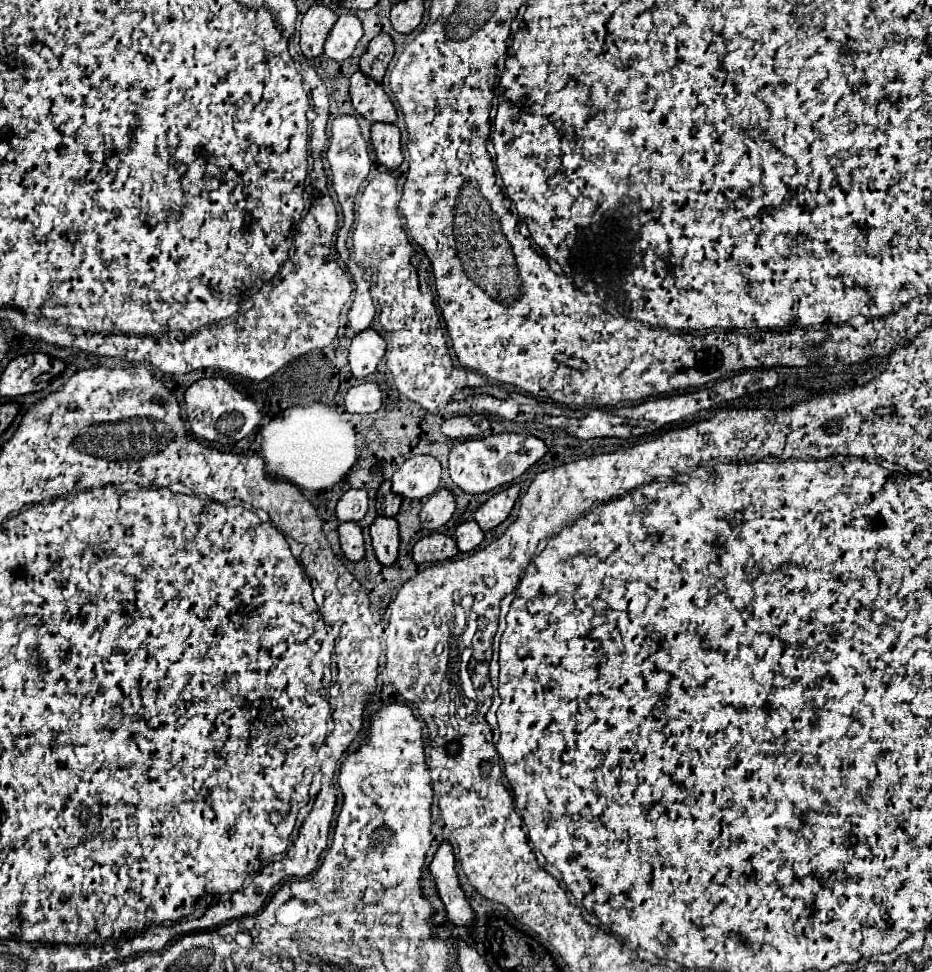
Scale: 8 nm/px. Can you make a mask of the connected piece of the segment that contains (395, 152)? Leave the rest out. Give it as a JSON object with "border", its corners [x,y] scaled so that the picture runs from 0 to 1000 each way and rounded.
{"border":[[[400,127],[398,129],[398,149],[405,164],[415,174],[424,174],[432,166],[430,157],[430,135],[424,127]]]}

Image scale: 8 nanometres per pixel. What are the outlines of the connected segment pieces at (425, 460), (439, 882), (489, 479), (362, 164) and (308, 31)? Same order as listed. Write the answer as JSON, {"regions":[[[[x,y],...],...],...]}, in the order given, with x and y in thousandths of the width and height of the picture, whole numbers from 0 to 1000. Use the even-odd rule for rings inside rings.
{"regions":[[[[445,468],[437,472],[420,491],[420,503],[439,513],[465,509],[471,501],[473,478],[462,468]]],[[[475,865],[460,890],[460,898],[467,906],[467,915],[471,919],[471,925],[475,927],[480,935],[480,945],[486,952],[503,952],[508,950],[508,937],[503,933],[503,927],[499,925],[497,917],[492,915],[490,898],[488,898],[488,882],[486,873],[480,865]]],[[[535,445],[525,448],[520,452],[505,452],[490,456],[482,466],[482,489],[486,497],[499,507],[523,507],[540,497],[546,497],[559,491],[572,476],[576,476],[585,468],[587,460],[580,452],[572,448],[555,448],[555,445]]],[[[379,118],[359,120],[355,137],[357,139],[355,139],[355,149],[353,149],[353,155],[351,155],[351,164],[353,164],[353,170],[355,170],[355,178],[357,178],[357,194],[362,199],[362,207],[366,209],[366,217],[368,217],[368,234],[364,236],[364,242],[362,242],[362,260],[370,269],[374,281],[379,283],[381,293],[392,293],[394,281],[387,275],[383,275],[383,271],[374,264],[374,258],[370,254],[370,246],[372,246],[372,240],[379,231],[379,207],[381,207],[381,201],[383,201],[387,188],[396,180],[398,164],[396,164],[396,157],[394,157],[394,147],[392,147],[392,143],[385,135],[385,129],[383,129],[383,120],[379,120]]],[[[334,5],[323,22],[323,52],[327,59],[340,59],[347,55],[349,38],[359,26],[362,13],[347,5]]]]}

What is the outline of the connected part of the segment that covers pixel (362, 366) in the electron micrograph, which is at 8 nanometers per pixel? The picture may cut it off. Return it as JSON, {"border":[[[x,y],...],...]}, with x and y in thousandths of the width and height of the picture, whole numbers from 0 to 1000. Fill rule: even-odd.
{"border":[[[392,338],[383,343],[374,357],[374,378],[381,390],[392,390],[398,386],[413,365],[413,351],[400,341]]]}

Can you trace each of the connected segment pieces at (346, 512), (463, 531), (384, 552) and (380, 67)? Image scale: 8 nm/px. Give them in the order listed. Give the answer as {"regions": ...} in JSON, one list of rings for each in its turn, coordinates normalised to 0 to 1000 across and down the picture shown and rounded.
{"regions":[[[[374,503],[366,509],[359,522],[364,536],[385,536],[394,528],[394,507],[389,503]]],[[[501,536],[488,544],[488,557],[492,567],[503,569],[518,557],[518,546],[510,536]]],[[[407,530],[398,542],[398,555],[400,555],[400,565],[405,575],[411,581],[420,581],[426,575],[428,567],[428,546],[426,546],[426,536],[422,532]]],[[[407,34],[405,38],[398,40],[394,52],[387,59],[387,73],[394,79],[409,85],[409,81],[411,81],[411,77],[415,73],[415,67],[422,61],[422,55],[424,55],[424,46],[422,46],[420,36]]]]}

